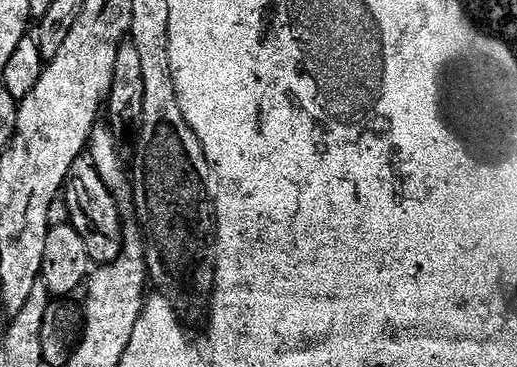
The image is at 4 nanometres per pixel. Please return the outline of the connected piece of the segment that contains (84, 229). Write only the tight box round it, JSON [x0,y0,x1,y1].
[65,155,124,266]

